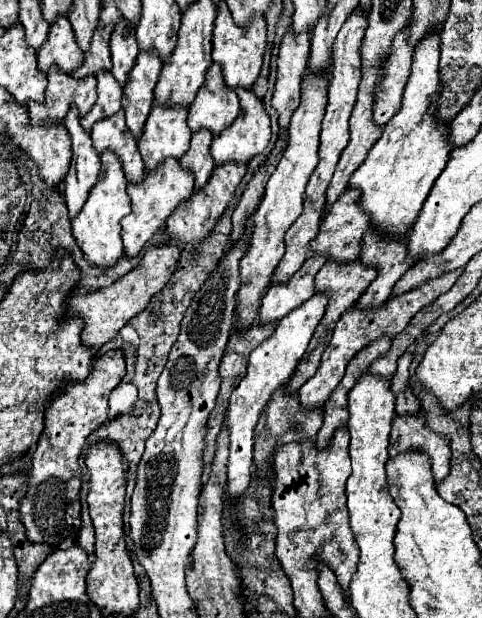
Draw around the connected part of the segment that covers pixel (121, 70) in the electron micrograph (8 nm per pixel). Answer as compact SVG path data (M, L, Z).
M113 33L111 37L111 59L113 59L113 77L121 87L125 87L127 77L137 59L137 41L133 41L133 33L125 37L123 33Z

